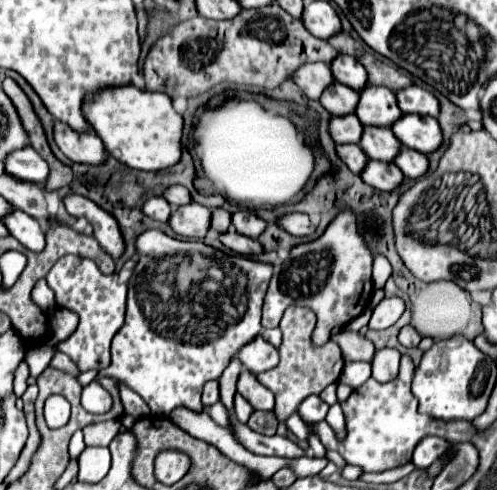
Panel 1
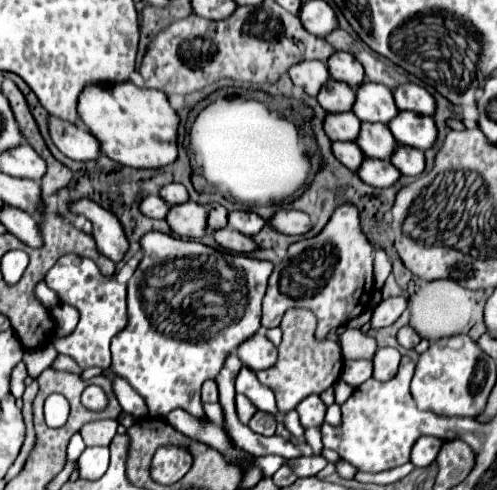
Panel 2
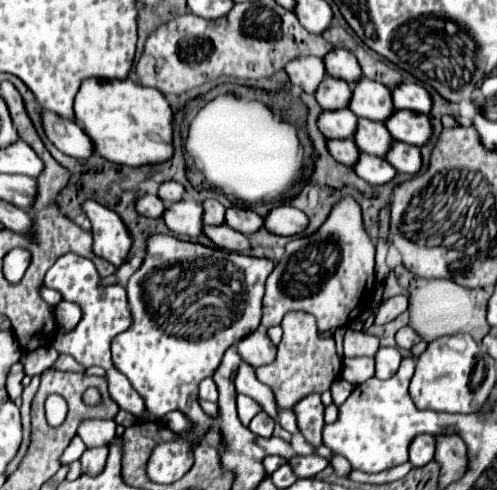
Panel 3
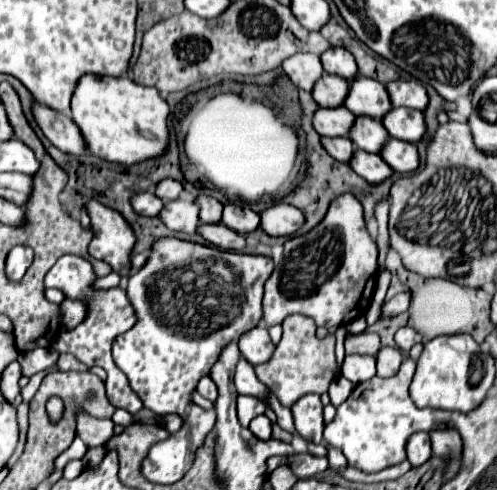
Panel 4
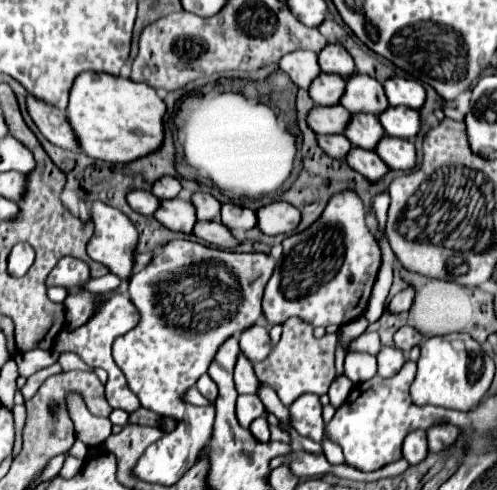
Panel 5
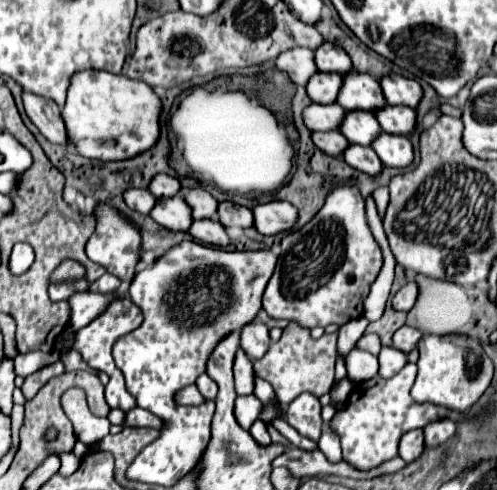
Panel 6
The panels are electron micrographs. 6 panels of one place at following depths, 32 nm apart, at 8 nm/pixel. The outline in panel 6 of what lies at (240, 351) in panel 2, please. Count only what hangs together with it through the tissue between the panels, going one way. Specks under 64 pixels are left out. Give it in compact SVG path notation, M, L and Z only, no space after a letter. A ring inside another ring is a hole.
M250 322L242 328L242 338L240 346L252 360L258 360L258 356L264 356L264 352L270 346L270 336L268 336L268 326L262 322Z

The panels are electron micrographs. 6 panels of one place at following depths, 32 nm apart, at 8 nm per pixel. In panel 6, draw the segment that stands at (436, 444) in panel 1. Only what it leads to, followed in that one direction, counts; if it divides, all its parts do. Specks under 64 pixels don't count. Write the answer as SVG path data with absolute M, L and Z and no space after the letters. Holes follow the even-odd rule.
M416 428L416 430L406 432L406 434L400 438L400 442L398 442L398 456L400 456L404 462L416 460L416 456L420 456L422 448L424 448L424 434L422 434L420 428Z

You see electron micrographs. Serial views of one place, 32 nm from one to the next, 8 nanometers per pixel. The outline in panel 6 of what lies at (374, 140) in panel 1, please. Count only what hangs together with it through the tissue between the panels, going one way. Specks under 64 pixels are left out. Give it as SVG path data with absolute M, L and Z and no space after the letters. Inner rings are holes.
M352 110L352 112L346 112L346 116L340 124L340 132L344 134L344 138L348 142L370 146L372 136L376 136L376 132L380 132L380 124L376 124L376 116L372 116L372 112Z

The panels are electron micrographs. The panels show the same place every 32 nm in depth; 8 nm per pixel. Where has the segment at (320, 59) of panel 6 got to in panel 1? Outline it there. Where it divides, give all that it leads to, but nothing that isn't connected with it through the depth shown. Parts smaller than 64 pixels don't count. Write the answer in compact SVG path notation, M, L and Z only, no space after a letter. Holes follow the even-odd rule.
M338 54L330 62L330 70L332 70L332 76L334 76L336 82L346 84L354 90L364 88L364 84L368 82L364 66L354 56L348 56L348 54Z

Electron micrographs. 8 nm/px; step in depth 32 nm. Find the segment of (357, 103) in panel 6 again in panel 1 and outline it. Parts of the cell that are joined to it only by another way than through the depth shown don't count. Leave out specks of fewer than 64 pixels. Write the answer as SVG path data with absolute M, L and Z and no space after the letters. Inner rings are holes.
M366 84L360 90L360 100L354 110L362 124L372 126L392 126L392 120L400 118L400 108L396 104L396 96L392 90L384 86Z

